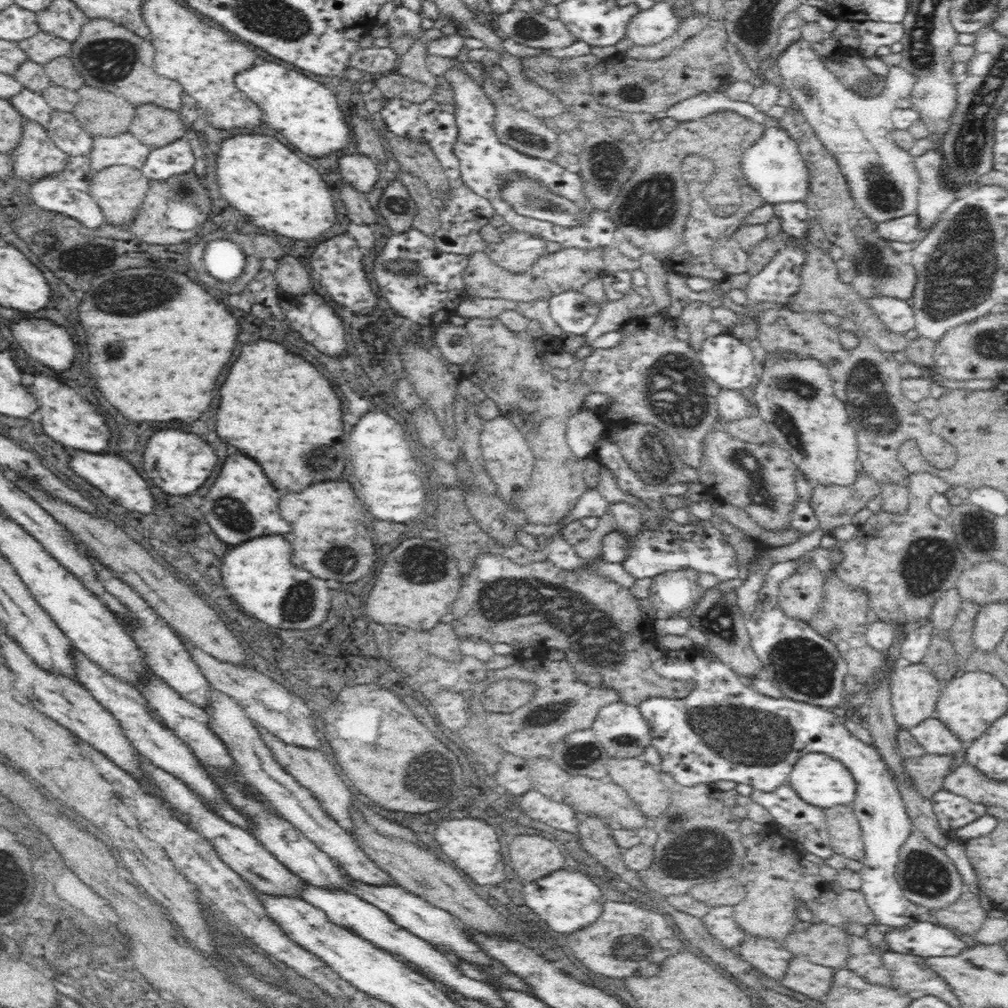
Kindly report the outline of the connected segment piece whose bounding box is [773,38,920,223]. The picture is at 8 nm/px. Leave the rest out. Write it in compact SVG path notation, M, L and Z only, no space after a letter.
M798 39L773 61L778 82L792 97L820 143L840 165L857 207L875 223L908 216L917 212L920 177L914 157L893 142L892 112L895 100L911 95L916 77L900 65L889 66L884 76L884 92L878 96L858 96L820 59L811 42Z

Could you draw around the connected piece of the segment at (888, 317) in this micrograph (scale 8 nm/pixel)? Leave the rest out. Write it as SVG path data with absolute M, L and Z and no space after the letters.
M889 296L869 298L870 307L889 330L906 333L915 328L914 311L910 300Z

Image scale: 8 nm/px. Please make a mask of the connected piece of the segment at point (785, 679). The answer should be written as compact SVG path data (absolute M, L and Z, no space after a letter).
M802 558L774 563L765 570L759 593L759 609L745 620L750 646L763 664L768 678L789 699L832 709L841 704L844 676L848 674L846 660L836 646L802 620L788 619L778 605L781 583L798 572Z

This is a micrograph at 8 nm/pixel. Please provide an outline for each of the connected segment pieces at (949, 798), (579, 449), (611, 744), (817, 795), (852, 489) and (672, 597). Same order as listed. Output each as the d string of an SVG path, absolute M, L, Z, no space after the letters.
M943 788L934 794L932 803L938 817L939 828L943 833L958 830L964 824L970 824L988 812L988 807L984 803L972 802L965 796L954 794Z
M582 407L569 418L565 437L574 456L584 459L594 451L594 443L604 431L604 421L598 410Z
M622 700L603 706L595 716L592 729L598 736L598 746L604 756L609 757L638 757L640 750L651 745L650 729L639 707L632 706Z
M822 753L801 756L792 766L787 782L794 787L800 798L817 807L830 808L836 805L849 805L854 801L856 781L850 769L840 760Z
M866 471L857 474L856 484L824 485L813 484L811 507L819 520L819 527L830 535L840 526L852 525L852 516L866 507L868 498L881 494L878 481Z
M680 569L657 575L649 591L651 603L664 618L678 617L680 612L693 609L700 600L703 590L697 584L698 578L699 572L694 569Z

